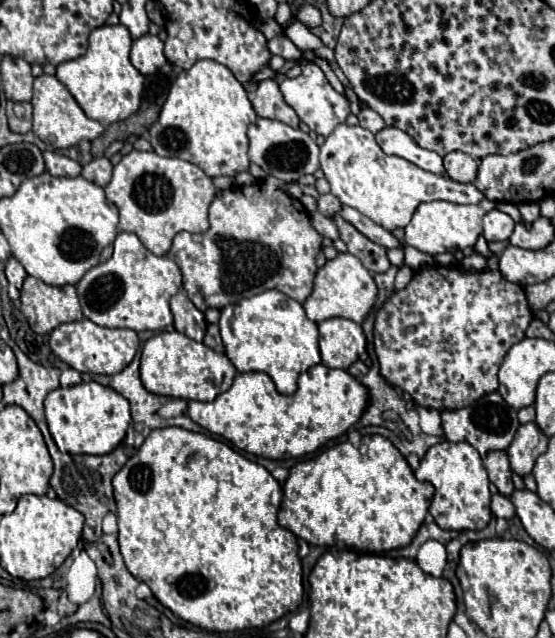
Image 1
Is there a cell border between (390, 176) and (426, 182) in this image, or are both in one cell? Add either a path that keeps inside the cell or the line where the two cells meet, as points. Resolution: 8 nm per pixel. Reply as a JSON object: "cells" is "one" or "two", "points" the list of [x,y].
{"cells":"one","points":[[415,172]]}

